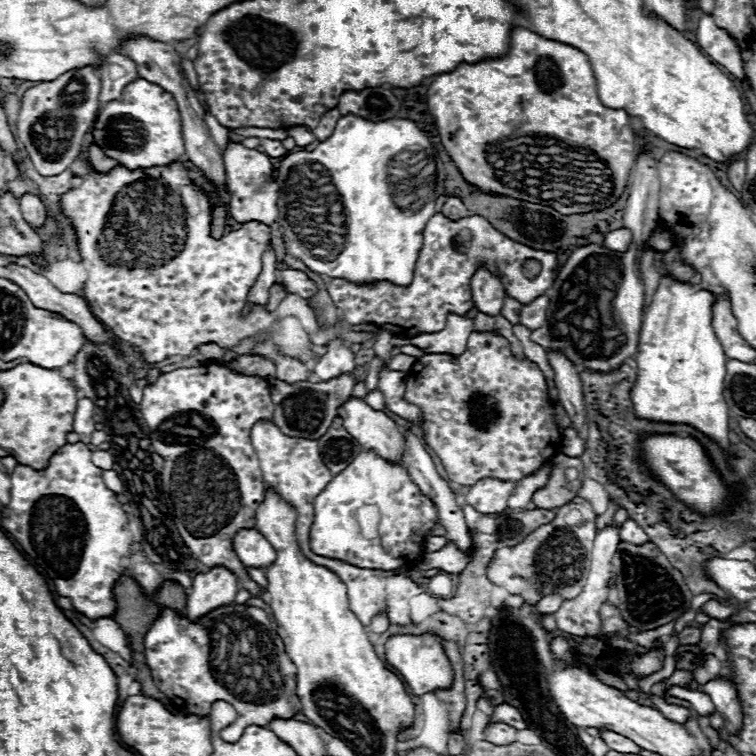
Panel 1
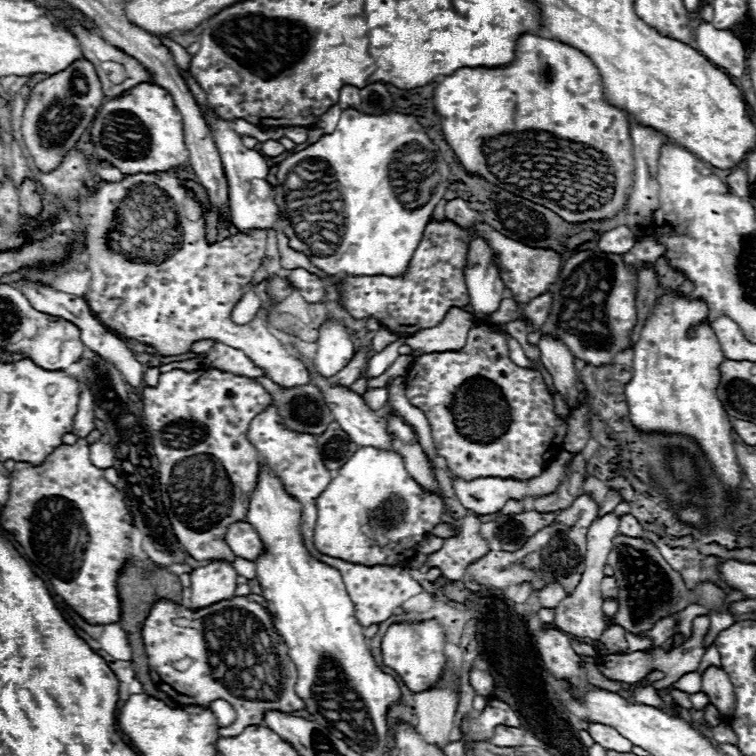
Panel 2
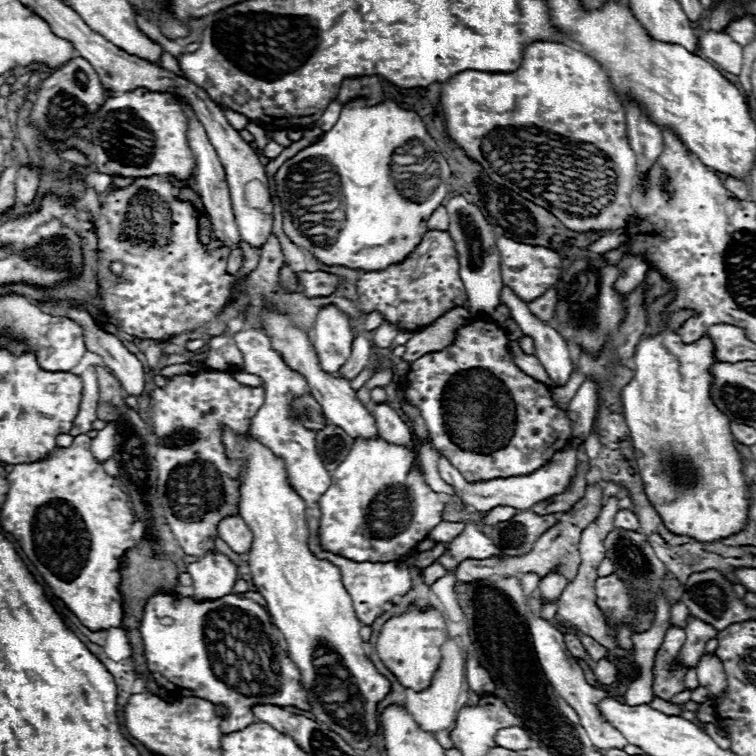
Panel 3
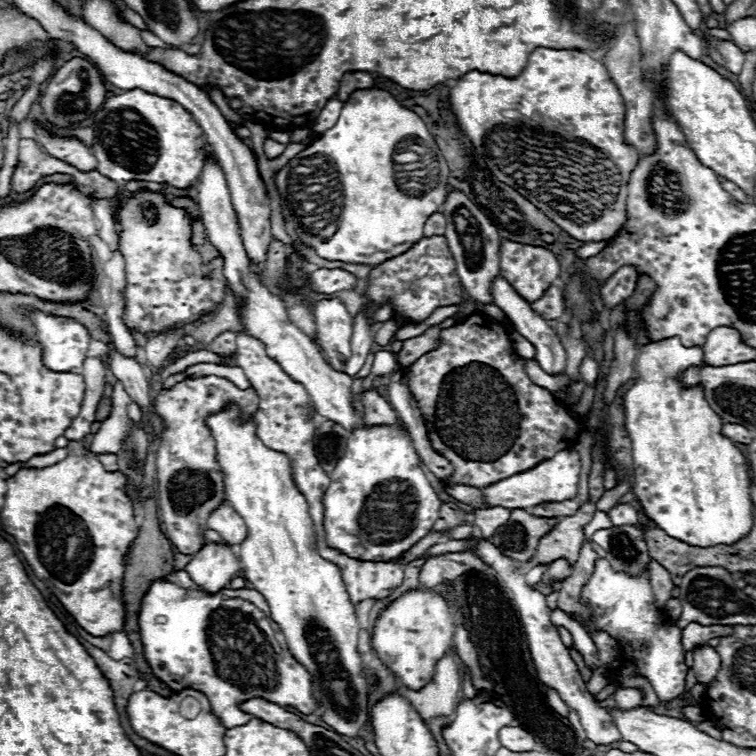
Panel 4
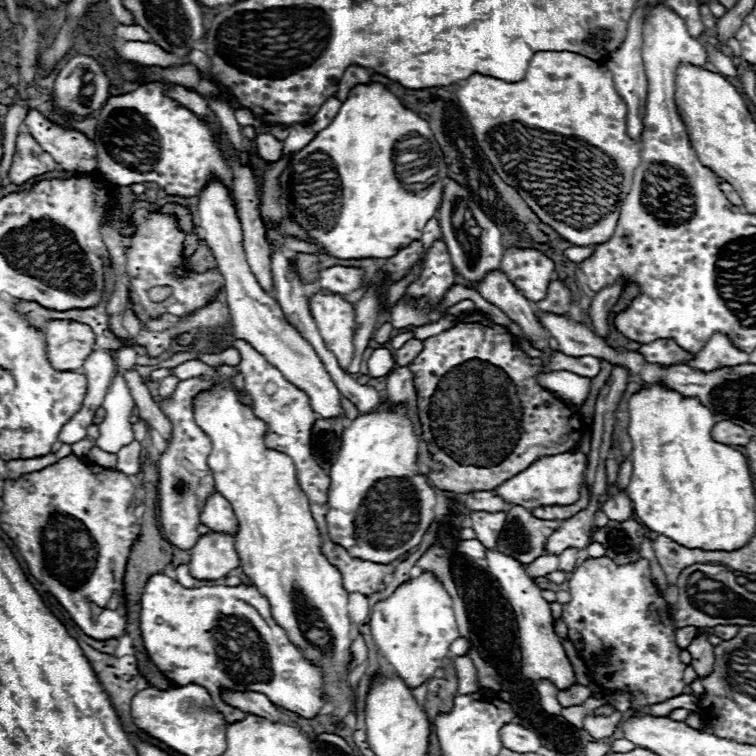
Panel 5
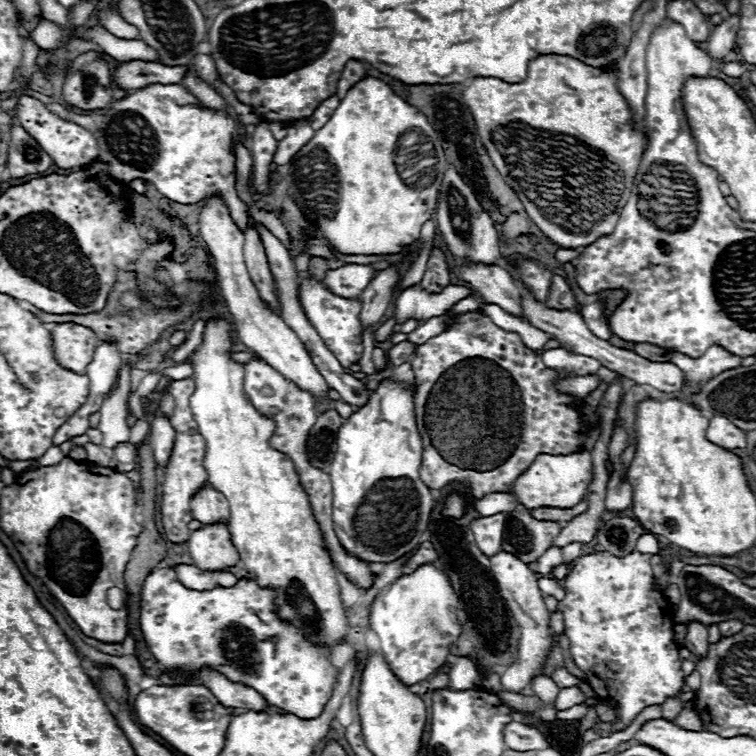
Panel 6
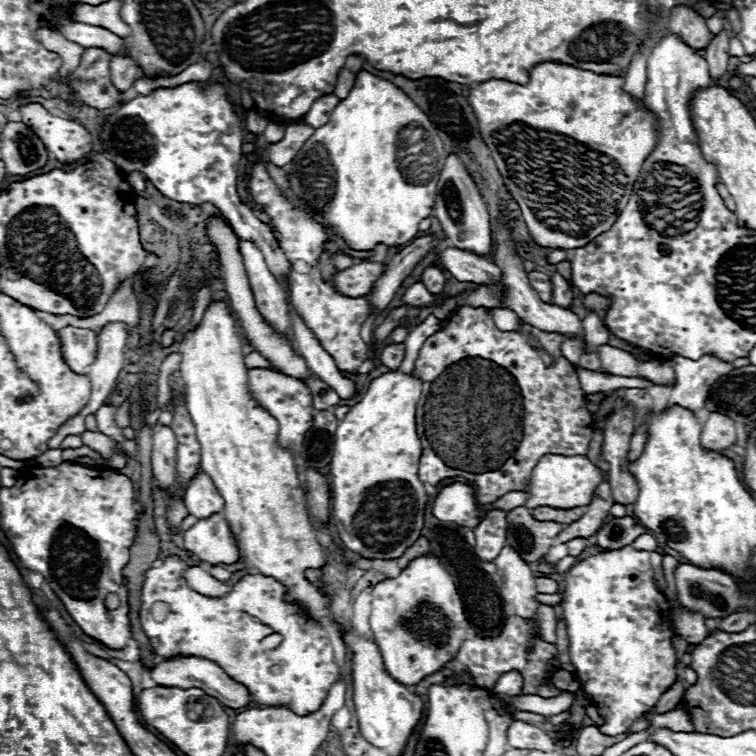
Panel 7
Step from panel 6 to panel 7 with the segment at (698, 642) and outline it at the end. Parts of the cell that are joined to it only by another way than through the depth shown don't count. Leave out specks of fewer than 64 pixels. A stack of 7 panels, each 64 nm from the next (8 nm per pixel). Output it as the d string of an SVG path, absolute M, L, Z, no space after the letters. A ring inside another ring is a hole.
M682 606L672 608L672 612L674 612L672 626L674 626L676 634L680 634L690 644L698 644L706 638L706 632L708 632L706 624L704 624L706 618L700 612L692 612L692 610L686 610Z

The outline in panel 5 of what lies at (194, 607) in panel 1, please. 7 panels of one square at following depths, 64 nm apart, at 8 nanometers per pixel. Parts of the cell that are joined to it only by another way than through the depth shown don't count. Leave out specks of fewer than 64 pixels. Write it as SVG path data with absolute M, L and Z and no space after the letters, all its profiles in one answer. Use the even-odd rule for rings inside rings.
M220 532L202 534L192 546L192 560L188 566L192 576L200 580L220 580L228 576L230 570L240 566L232 536Z

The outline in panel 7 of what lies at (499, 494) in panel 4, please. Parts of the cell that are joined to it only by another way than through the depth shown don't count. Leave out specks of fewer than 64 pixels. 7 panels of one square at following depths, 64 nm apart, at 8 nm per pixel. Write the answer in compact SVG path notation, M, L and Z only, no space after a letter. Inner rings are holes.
M542 456L538 464L532 470L530 486L526 488L530 492L530 500L526 502L526 508L530 506L588 506L594 498L594 490L600 482L604 482L606 474L596 468L588 458L582 456Z

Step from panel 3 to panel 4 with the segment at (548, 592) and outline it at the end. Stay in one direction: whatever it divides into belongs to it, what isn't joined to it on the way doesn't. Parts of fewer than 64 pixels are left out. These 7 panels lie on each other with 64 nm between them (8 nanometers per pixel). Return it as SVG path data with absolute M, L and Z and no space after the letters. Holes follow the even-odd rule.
M560 558L560 560L556 560L556 562L550 566L550 570L548 570L548 572L542 576L542 582L550 584L550 582L548 582L548 578L564 580L566 576L570 576L570 574L572 574L572 570L574 570L574 566L570 566L566 558Z

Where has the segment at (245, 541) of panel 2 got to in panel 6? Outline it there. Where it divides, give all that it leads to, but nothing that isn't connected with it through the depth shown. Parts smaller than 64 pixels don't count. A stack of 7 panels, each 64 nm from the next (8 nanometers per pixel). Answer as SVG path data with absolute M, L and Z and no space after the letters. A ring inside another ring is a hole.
M208 482L200 488L200 492L196 492L190 500L190 510L192 516L196 520L200 520L202 524L210 524L210 522L218 522L218 520L226 520L228 518L228 502L226 498L216 492Z

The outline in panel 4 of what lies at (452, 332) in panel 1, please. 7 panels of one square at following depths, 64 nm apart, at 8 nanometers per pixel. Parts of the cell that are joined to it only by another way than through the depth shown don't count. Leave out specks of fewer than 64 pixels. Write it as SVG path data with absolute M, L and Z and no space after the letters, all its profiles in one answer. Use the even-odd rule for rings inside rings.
M432 326L430 330L426 330L424 334L420 336L414 336L410 340L404 340L404 346L402 350L396 354L396 360L400 366L410 366L412 362L416 362L422 354L426 354L426 350L432 350L436 346L436 340L438 340L438 326Z

